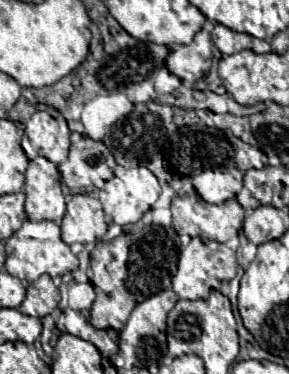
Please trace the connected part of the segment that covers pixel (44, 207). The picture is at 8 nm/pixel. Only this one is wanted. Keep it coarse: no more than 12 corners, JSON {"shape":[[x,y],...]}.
{"shape":[[45,157],[25,171],[29,221],[61,223],[61,175]]}

